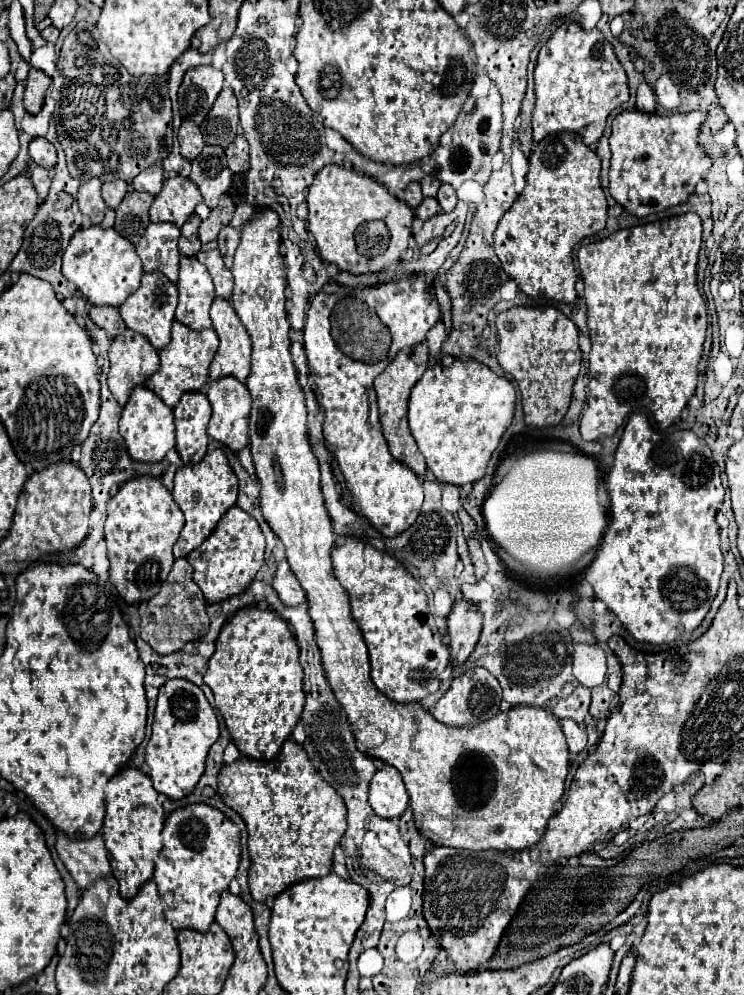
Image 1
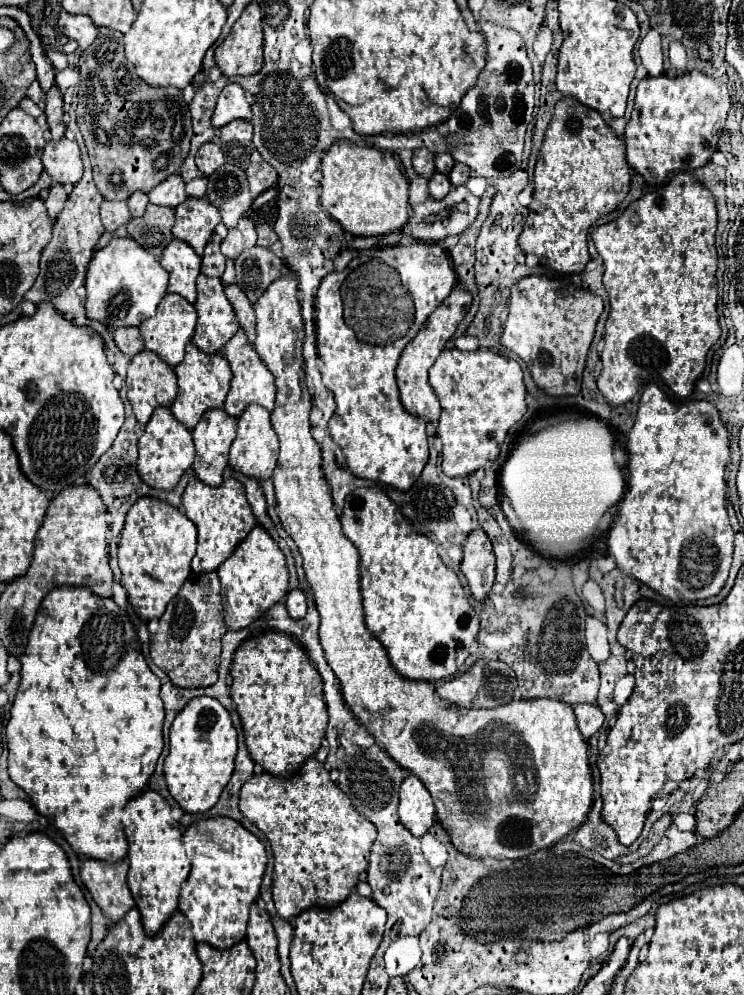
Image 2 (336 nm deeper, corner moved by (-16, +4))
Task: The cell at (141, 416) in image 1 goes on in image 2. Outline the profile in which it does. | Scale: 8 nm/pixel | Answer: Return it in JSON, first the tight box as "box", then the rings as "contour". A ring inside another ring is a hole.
{"box":[136,406,194,490],"contour":[[[158,406],[144,428],[144,434],[138,440],[136,468],[138,468],[140,478],[154,488],[172,490],[178,484],[184,470],[188,470],[192,466],[192,460],[194,460],[194,440],[192,440],[190,430],[184,428],[184,424],[180,424],[174,418],[170,408]]]}

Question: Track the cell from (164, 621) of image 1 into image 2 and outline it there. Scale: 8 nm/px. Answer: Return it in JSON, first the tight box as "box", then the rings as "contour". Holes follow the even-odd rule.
{"box":[150,570,226,686],"contour":[[[214,570],[200,574],[192,572],[180,592],[166,606],[166,612],[160,616],[158,634],[150,640],[150,656],[176,686],[212,686],[218,680],[216,670],[220,660],[220,638],[224,632],[226,624],[222,618],[218,574]]]}

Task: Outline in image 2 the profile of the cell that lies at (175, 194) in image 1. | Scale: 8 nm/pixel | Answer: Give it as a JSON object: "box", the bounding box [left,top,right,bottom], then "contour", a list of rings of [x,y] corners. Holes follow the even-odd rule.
{"box":[174,198,220,256],"contour":[[[186,198],[178,208],[174,208],[174,214],[174,238],[188,242],[194,252],[202,256],[206,242],[210,240],[216,224],[220,222],[218,210],[206,198]]]}

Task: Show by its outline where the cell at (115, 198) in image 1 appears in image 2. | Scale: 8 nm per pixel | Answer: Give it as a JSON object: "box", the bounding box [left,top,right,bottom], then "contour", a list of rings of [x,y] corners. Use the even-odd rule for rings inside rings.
{"box":[128,192,148,216],"contour":[[[134,192],[130,198],[128,198],[128,208],[130,208],[130,214],[132,216],[142,216],[144,210],[148,206],[148,194],[146,192]]]}

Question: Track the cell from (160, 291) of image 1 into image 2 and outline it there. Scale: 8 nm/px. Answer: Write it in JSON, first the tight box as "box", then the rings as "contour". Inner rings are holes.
{"box":[140,294,196,366],"contour":[[[166,294],[162,298],[162,302],[158,304],[158,312],[144,320],[140,324],[140,332],[142,332],[142,338],[144,338],[144,346],[152,352],[156,352],[164,362],[168,362],[170,366],[176,366],[180,364],[180,360],[184,358],[184,348],[186,344],[192,340],[194,336],[194,326],[196,326],[196,310],[194,306],[184,300],[180,294]]]}

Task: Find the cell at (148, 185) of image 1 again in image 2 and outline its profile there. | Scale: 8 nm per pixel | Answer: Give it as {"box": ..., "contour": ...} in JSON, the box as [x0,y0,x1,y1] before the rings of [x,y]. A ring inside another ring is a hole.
{"box":[150,174,186,208],"contour":[[[172,174],[164,180],[164,184],[158,184],[150,194],[150,202],[158,206],[170,206],[176,208],[186,200],[186,190],[184,190],[184,180],[178,174]]]}

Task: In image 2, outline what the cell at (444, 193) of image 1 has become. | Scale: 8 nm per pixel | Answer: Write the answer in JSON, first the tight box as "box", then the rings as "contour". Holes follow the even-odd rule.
{"box":[450,162,470,186],"contour":[[[458,162],[458,164],[454,164],[454,168],[452,168],[452,172],[450,172],[450,182],[452,182],[454,186],[462,186],[462,184],[468,180],[468,176],[470,176],[468,166]]]}

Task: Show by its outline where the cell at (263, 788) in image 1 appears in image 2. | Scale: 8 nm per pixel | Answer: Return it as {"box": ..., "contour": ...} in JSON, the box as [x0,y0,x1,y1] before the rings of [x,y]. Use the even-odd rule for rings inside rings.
{"box":[240,756,376,920],"contour":[[[314,756],[300,766],[298,778],[254,774],[240,790],[240,812],[268,836],[274,854],[272,896],[278,914],[286,920],[312,906],[342,902],[356,888],[360,872],[368,868],[376,828],[352,808]]]}

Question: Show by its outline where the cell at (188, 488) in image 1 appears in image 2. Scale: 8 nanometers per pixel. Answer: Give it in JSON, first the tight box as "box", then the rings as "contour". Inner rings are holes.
{"box":[182,478,258,572],"contour":[[[228,478],[220,486],[208,486],[200,480],[188,482],[182,494],[182,508],[198,528],[198,550],[192,560],[194,572],[216,570],[232,554],[232,550],[248,536],[250,528],[258,524],[252,516],[252,508],[248,508],[244,486],[236,478]]]}

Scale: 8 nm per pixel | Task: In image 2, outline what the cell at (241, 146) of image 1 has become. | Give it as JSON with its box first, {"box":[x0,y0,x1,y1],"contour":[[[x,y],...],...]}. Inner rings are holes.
{"box":[246,150,278,198],"contour":[[[258,150],[252,152],[252,156],[250,156],[250,166],[248,166],[246,174],[248,174],[248,182],[250,182],[250,194],[252,194],[254,198],[256,198],[258,194],[262,194],[264,190],[268,190],[270,186],[274,186],[276,180],[278,180],[276,170],[274,170],[268,162],[262,160],[262,156],[260,156]]]}

